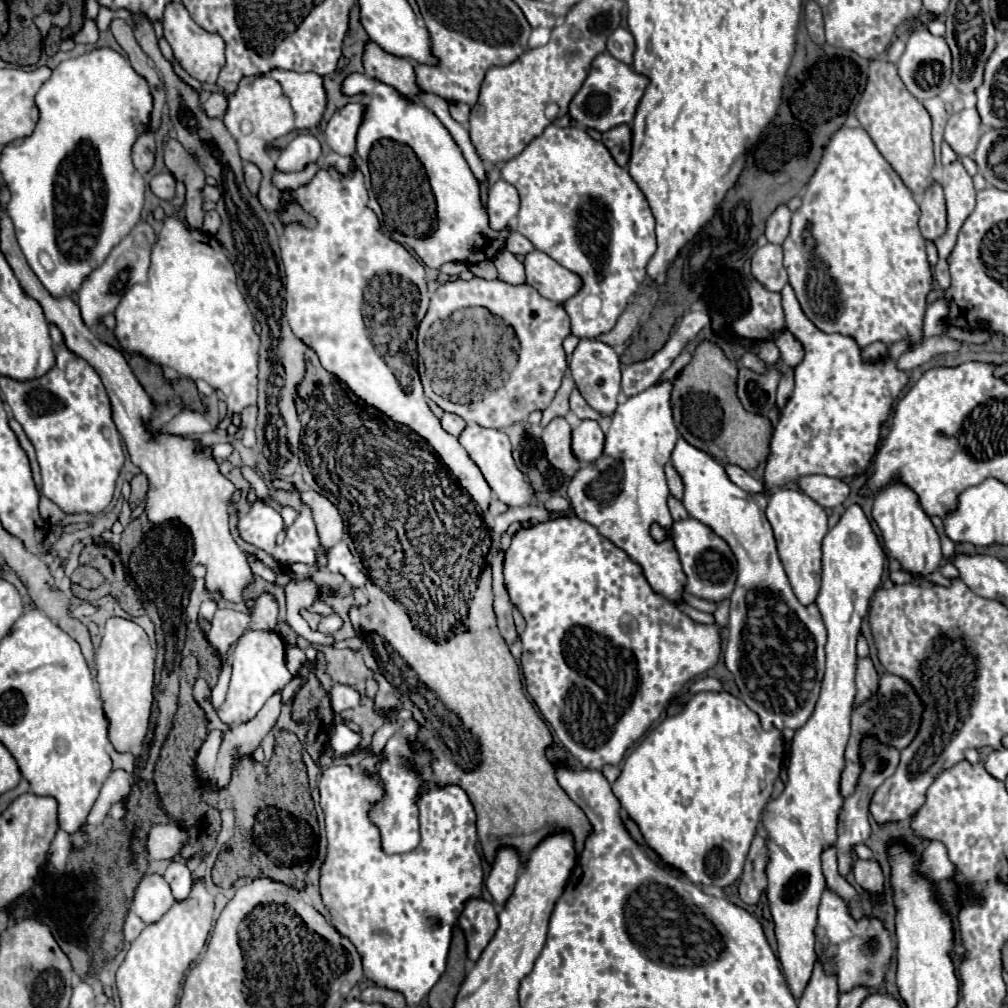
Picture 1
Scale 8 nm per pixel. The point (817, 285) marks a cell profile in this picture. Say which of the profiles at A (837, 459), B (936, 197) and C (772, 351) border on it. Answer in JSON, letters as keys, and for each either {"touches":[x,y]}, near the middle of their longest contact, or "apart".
{"A":{"touches":[814,323]},"B":{"touches":[918,224]},"C":"apart"}

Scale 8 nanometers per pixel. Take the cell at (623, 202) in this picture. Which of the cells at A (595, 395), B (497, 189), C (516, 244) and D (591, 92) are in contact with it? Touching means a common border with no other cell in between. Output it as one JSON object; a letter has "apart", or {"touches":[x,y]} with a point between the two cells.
{"A":{"touches":[588,337]},"B":{"touches":[518,195]},"C":{"touches":[524,237]},"D":{"touches":[579,125]}}

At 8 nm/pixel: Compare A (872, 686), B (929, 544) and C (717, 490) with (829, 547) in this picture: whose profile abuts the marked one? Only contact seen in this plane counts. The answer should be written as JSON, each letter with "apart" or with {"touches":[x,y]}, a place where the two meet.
{"A":{"touches":[854,684]},"B":{"touches":[885,548]},"C":{"touches":[825,665]}}

